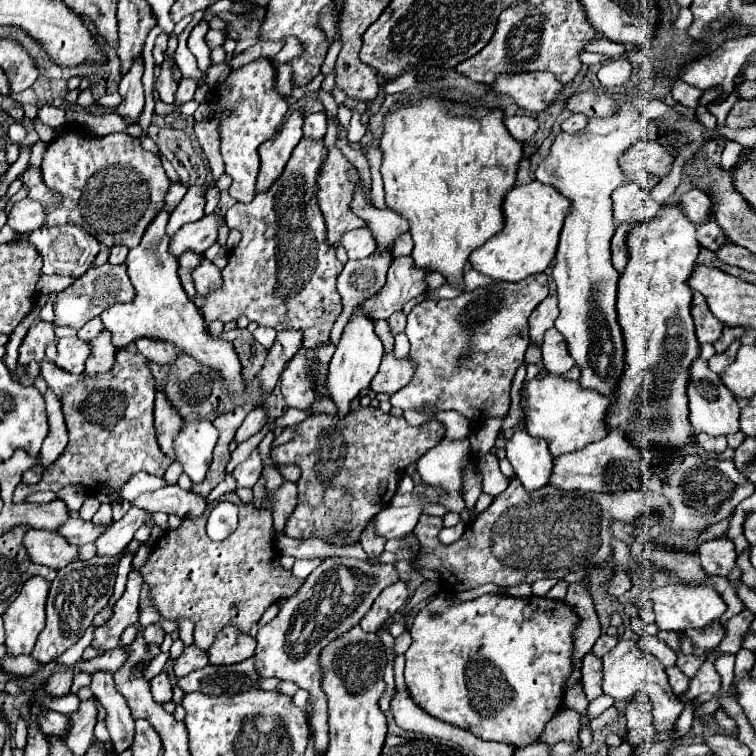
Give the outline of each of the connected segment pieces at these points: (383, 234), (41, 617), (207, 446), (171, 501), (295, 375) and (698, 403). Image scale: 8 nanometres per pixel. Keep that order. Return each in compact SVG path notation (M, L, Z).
M361 178L355 182L353 200L349 206L357 216L361 216L361 220L365 220L367 228L371 230L377 242L377 248L373 254L391 252L397 238L409 230L409 220L405 220L403 214L399 214L393 208L377 208L373 204Z
M31 576L5 610L5 646L11 656L31 654L39 632L45 628L47 592L49 582L41 576Z
M197 420L185 424L181 428L181 434L177 436L175 456L181 462L183 472L195 484L201 484L209 470L215 442L217 442L217 430L209 420Z
M173 484L149 494L141 494L135 500L135 506L151 514L165 512L165 514L177 514L179 518L197 518L205 512L207 498L191 490L181 490L177 484Z
M327 342L319 348L299 348L281 374L281 392L287 406L309 410L317 400L317 386L327 386L327 366L335 352L335 344Z
M695 358L689 368L689 382L687 382L687 400L689 400L689 422L695 428L695 434L705 432L711 436L727 436L739 430L739 404L729 388L721 382L721 378L709 370L703 358Z

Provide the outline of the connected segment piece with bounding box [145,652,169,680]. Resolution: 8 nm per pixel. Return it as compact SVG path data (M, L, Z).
M159 654L159 656L155 656L151 662L149 662L149 666L147 666L147 674L145 674L145 680L151 680L153 676L157 676L163 668L165 668L165 664L167 664L167 660L169 660L169 654Z

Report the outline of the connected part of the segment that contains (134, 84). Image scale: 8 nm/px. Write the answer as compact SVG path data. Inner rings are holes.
M135 58L131 68L127 70L127 74L119 82L119 94L121 94L123 102L115 108L115 112L121 114L123 118L133 120L133 122L137 122L137 118L139 118L139 114L143 110L143 104L145 104L143 84L141 84L143 70L145 68L143 68L141 58Z

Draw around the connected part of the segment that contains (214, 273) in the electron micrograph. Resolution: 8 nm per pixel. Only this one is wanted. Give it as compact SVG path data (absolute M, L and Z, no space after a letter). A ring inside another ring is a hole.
M203 260L195 272L193 272L193 280L195 280L195 288L201 296L207 296L209 292L213 290L219 290L223 286L223 280L221 280L221 270L209 262L209 260Z

